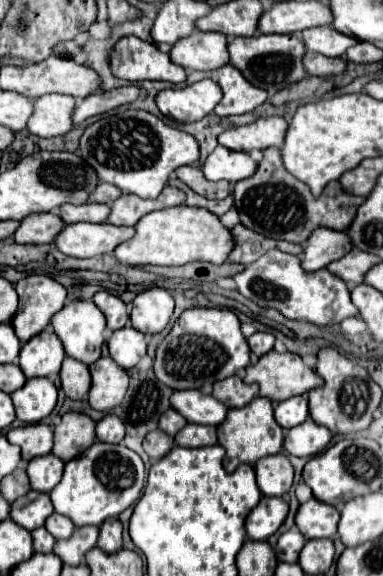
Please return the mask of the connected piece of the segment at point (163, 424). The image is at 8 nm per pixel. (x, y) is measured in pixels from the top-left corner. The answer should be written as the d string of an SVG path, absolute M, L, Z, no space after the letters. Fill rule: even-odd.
M174 408L166 410L162 416L160 416L160 422L158 422L158 428L162 432L166 432L168 436L176 436L178 430L182 430L186 426L186 418L180 416Z

